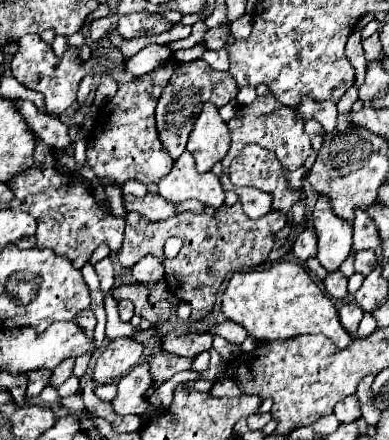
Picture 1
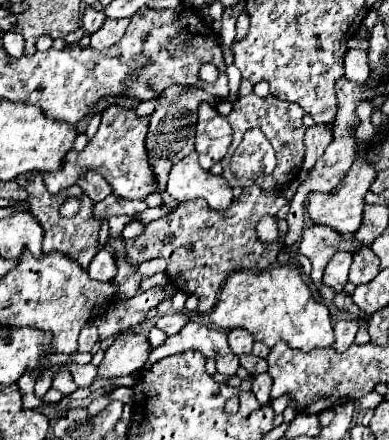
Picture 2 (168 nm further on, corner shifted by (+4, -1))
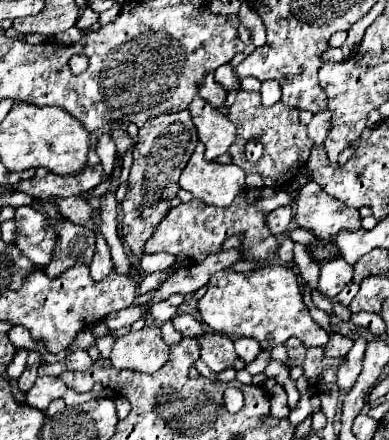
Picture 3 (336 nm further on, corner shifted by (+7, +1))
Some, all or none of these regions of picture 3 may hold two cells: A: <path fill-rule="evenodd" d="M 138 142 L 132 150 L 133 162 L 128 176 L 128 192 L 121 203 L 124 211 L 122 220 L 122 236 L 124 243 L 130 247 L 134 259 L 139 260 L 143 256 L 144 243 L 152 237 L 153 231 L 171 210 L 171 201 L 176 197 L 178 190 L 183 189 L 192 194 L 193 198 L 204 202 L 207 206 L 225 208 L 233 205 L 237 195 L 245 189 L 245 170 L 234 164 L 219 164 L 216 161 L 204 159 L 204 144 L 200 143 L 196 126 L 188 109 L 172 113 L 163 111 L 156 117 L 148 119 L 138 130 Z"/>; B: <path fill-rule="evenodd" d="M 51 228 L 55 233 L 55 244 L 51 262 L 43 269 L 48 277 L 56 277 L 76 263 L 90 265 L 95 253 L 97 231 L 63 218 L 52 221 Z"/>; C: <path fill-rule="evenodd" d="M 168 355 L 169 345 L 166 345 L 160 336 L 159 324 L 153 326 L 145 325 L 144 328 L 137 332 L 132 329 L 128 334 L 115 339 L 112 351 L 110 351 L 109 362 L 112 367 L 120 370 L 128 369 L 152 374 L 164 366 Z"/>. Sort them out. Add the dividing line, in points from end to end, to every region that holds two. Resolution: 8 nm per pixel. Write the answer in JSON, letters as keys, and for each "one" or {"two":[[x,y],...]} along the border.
{"A":{"two":[[198,140],[179,173],[177,183],[181,188]]},"B":"one","C":"one"}

